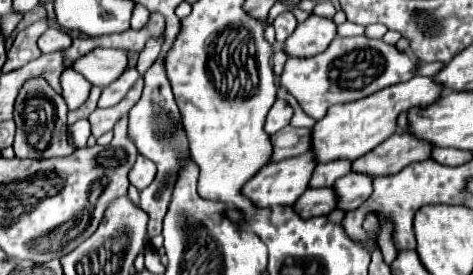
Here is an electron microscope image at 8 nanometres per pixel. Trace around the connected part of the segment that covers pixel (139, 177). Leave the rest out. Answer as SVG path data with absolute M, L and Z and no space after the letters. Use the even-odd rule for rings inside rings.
M138 155L134 167L130 169L130 183L142 191L144 187L148 187L152 181L154 181L154 175L156 175L156 167L154 163L150 163L150 159Z

